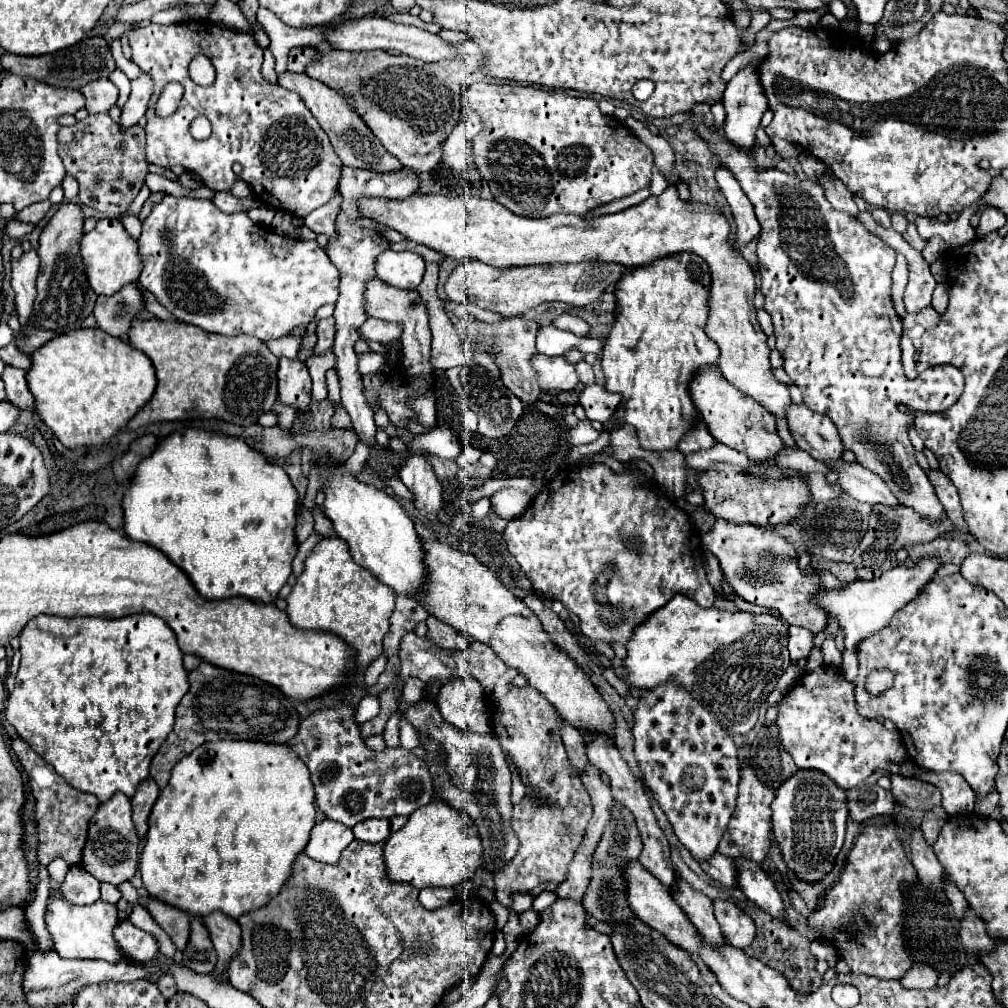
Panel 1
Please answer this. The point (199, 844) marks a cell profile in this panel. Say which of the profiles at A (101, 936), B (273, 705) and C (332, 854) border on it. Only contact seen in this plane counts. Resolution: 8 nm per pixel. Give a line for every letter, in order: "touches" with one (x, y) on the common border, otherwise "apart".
A: apart
B: touches (216, 741)
C: touches (309, 837)

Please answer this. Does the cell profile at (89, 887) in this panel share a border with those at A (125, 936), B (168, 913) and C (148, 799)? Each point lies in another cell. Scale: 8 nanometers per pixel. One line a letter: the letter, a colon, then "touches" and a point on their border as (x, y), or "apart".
A: apart
B: apart
C: apart

